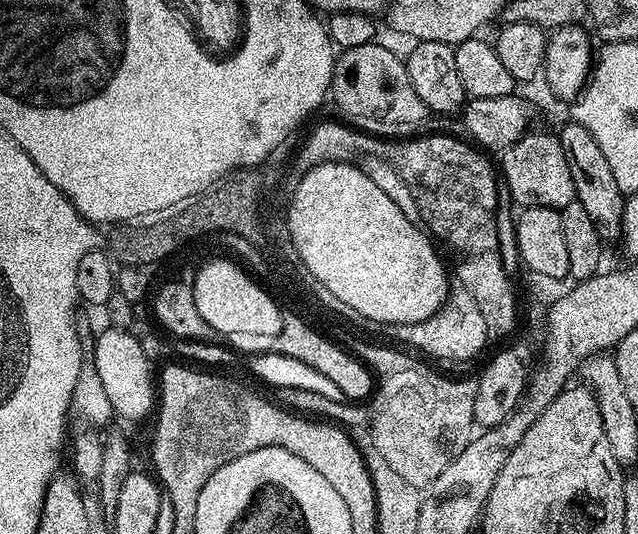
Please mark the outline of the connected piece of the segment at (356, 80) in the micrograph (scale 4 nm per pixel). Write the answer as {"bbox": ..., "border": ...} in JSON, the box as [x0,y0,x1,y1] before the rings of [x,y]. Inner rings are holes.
{"bbox":[330,40,430,132],"border":[[[373,40],[370,44],[362,44],[362,48],[350,48],[343,51],[335,59],[332,67],[332,84],[330,87],[331,101],[336,101],[336,106],[345,114],[347,121],[353,127],[364,132],[375,132],[383,126],[405,126],[412,130],[424,122],[424,117],[429,117],[430,111],[422,104],[422,96],[414,92],[414,84],[410,84],[408,67],[405,59],[400,58],[392,50],[379,46],[379,41]]]}

